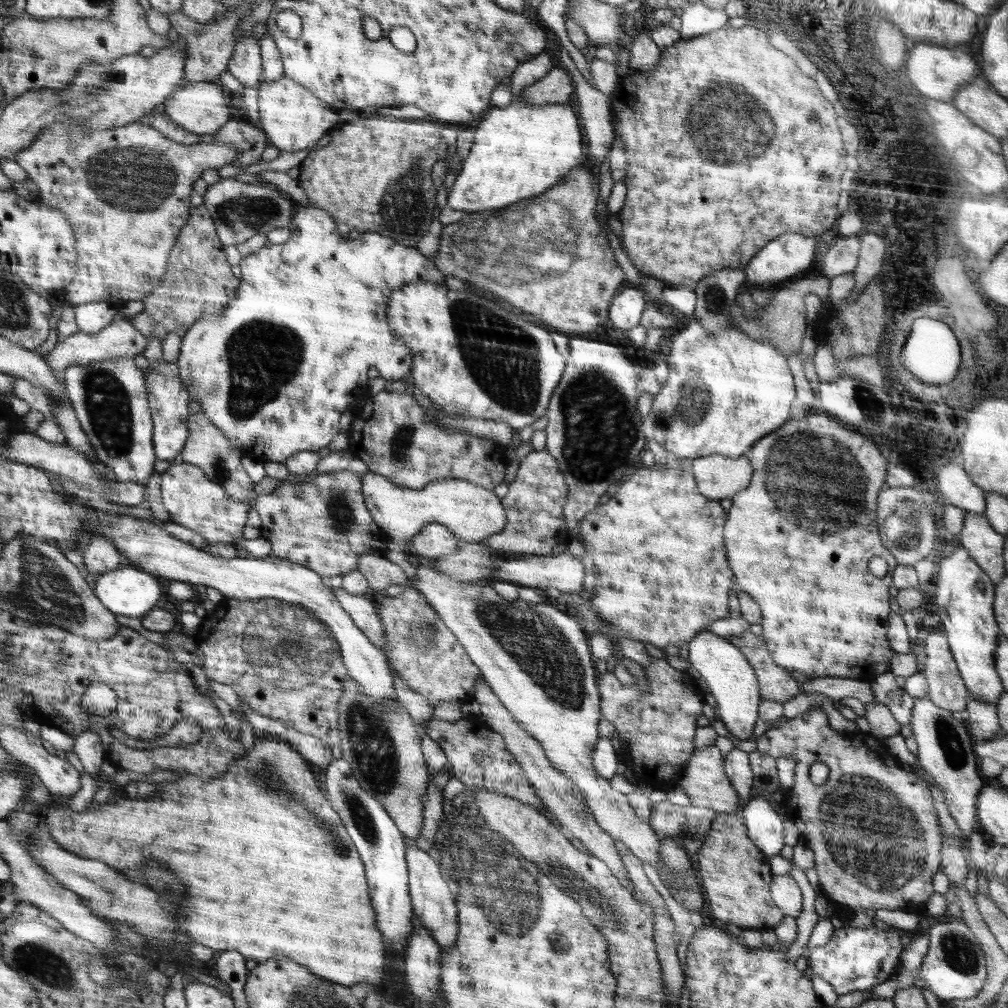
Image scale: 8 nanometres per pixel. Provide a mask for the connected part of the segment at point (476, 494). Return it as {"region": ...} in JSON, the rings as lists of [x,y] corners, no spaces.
{"region":[[[371,471],[360,476],[364,502],[374,522],[392,542],[401,547],[408,549],[412,536],[418,534],[426,523],[434,521],[444,524],[462,543],[480,542],[502,532],[506,526],[506,513],[494,490],[471,482],[461,479],[433,481],[422,490],[412,490],[396,486]]]}

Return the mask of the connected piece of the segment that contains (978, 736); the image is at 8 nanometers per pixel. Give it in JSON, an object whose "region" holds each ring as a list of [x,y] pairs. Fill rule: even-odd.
{"region":[[[968,696],[967,727],[972,739],[977,742],[992,740],[1001,732],[999,718],[997,715],[997,705],[978,701],[978,697]]]}

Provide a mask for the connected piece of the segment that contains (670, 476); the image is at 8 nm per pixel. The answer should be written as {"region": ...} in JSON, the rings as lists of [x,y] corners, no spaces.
{"region":[[[670,461],[668,464],[655,464],[652,467],[640,468],[636,470],[621,486],[618,492],[610,497],[610,500],[603,505],[598,505],[593,511],[588,512],[579,522],[578,531],[582,534],[582,545],[588,555],[587,564],[589,568],[595,570],[598,576],[598,584],[594,588],[593,594],[589,596],[591,609],[599,614],[607,624],[615,626],[621,634],[632,640],[648,642],[656,648],[663,649],[669,644],[680,647],[684,643],[689,643],[699,632],[709,629],[715,620],[730,616],[728,606],[728,592],[736,585],[735,574],[728,565],[728,556],[723,539],[724,523],[727,519],[726,510],[717,500],[712,500],[702,496],[698,491],[696,480],[689,469],[681,469]]]}

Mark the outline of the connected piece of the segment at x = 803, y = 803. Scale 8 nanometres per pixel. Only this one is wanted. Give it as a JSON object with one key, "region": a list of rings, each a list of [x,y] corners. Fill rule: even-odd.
{"region":[[[818,707],[788,719],[778,728],[765,731],[755,741],[758,752],[769,754],[775,759],[791,756],[795,760],[793,785],[779,797],[784,804],[787,824],[796,827],[802,836],[806,836],[808,846],[813,850],[814,869],[828,902],[850,911],[869,913],[881,909],[914,913],[928,902],[935,892],[934,875],[942,868],[943,838],[939,833],[938,815],[926,781],[903,769],[884,742],[874,742],[870,746],[864,740],[848,738],[834,730],[827,714]],[[818,762],[829,766],[828,780],[822,786],[816,786],[814,778],[814,768]]]}

